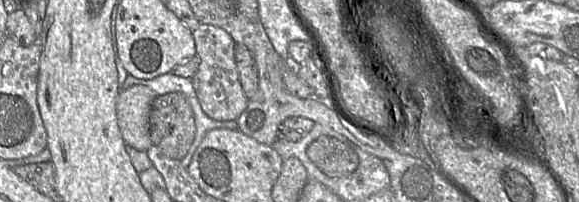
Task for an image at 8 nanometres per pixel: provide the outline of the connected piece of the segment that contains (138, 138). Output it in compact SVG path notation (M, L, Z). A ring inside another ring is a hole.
M145 85L120 90L116 100L117 121L124 142L146 152L152 145L149 113L157 94Z

